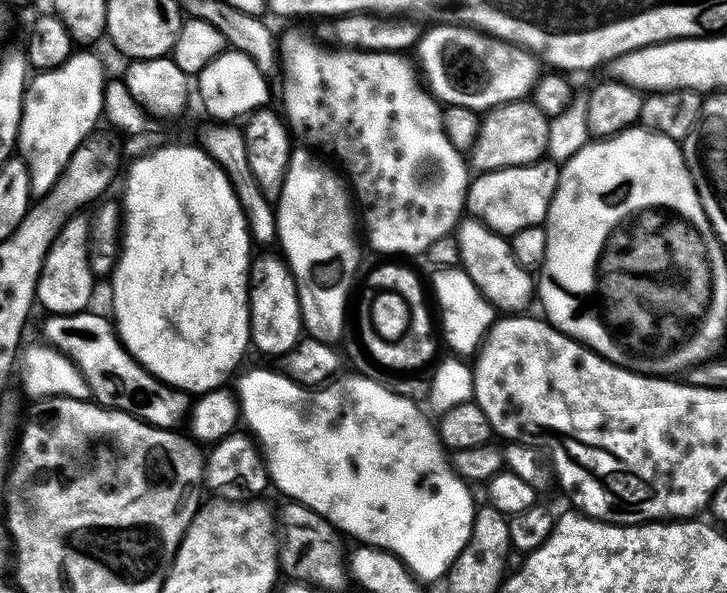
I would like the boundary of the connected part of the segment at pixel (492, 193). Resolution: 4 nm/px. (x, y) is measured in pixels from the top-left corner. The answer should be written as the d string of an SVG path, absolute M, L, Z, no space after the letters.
M549 162L523 168L497 168L485 171L471 181L466 197L466 208L473 217L484 221L489 228L505 238L517 232L543 225L548 211L556 197L556 187L560 184L561 169Z

